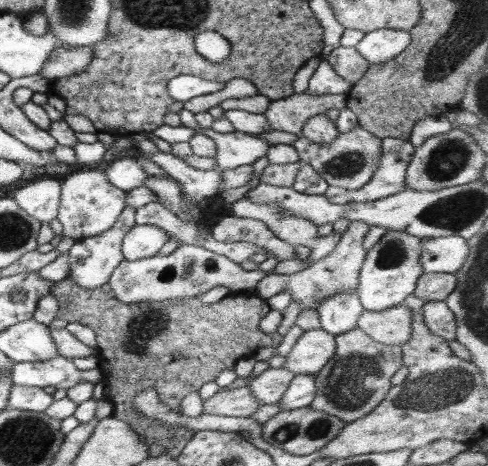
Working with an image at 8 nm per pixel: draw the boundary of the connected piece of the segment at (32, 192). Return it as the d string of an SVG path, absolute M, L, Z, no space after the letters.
M36 180L24 188L18 188L13 198L20 208L41 223L57 218L61 201L60 180Z

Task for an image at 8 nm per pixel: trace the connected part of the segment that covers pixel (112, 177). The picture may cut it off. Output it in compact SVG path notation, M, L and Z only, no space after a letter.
M122 156L112 161L112 164L104 172L107 179L116 188L125 192L142 186L148 177L136 158L128 156Z

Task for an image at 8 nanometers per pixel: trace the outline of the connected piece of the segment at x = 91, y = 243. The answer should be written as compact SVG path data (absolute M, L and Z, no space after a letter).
M127 204L109 231L102 232L98 236L77 239L67 254L69 273L66 279L70 279L88 290L106 284L111 274L115 271L115 268L125 259L121 251L121 246L123 245L125 234L136 225L135 213L136 209L132 205Z

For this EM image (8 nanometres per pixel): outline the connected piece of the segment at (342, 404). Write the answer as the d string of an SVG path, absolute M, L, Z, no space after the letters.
M354 328L334 338L335 355L314 376L316 396L311 402L314 410L336 416L347 423L358 420L372 412L382 402L389 388L390 379L403 366L403 352L399 346L386 346L372 340L360 328Z

